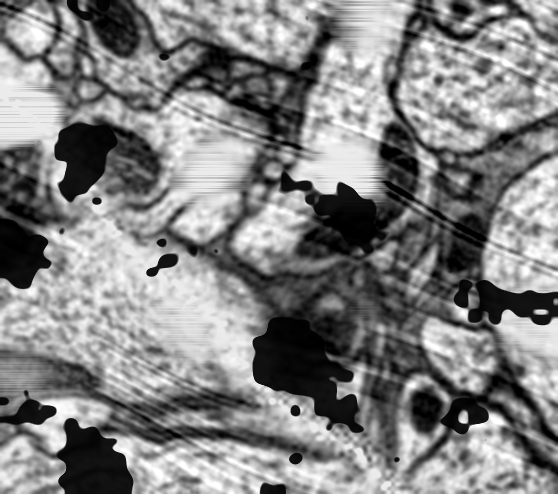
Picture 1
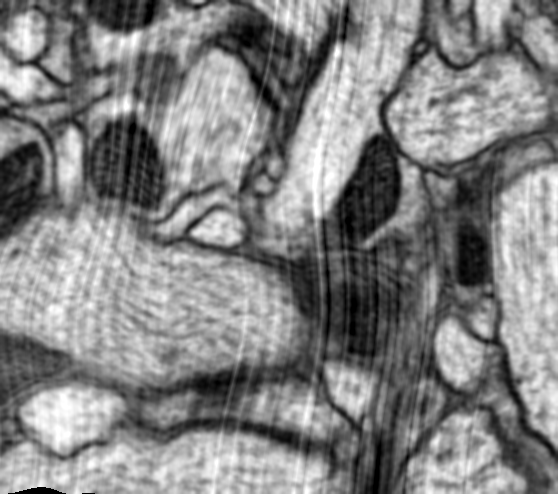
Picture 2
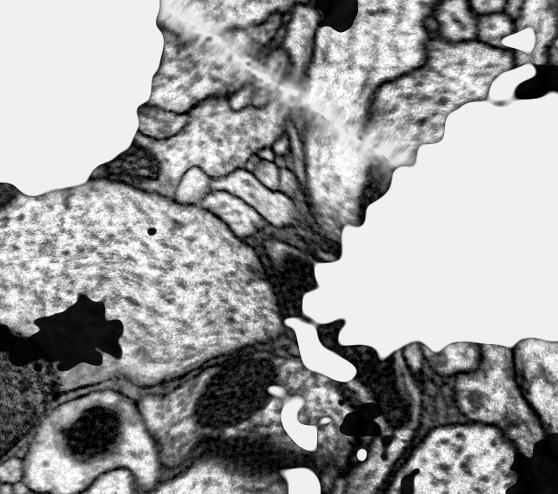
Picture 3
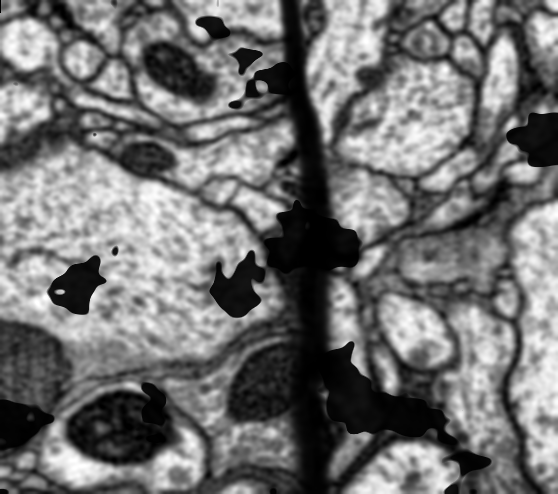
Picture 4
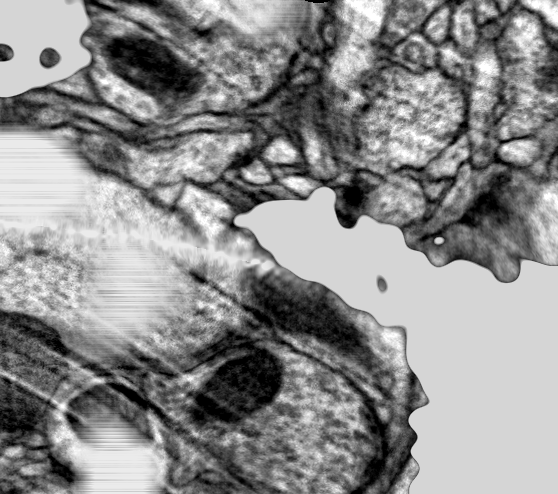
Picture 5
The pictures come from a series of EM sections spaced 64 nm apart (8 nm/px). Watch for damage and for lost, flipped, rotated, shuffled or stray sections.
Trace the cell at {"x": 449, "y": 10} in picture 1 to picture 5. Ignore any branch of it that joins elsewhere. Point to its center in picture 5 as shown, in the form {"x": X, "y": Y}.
{"x": 459, "y": 67}

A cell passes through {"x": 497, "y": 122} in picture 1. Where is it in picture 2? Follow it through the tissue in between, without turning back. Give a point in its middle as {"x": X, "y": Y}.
{"x": 443, "y": 116}

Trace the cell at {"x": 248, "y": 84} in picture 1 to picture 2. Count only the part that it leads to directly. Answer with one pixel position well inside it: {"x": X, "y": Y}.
{"x": 282, "y": 67}

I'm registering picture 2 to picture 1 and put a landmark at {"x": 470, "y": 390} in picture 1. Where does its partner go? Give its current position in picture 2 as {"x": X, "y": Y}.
{"x": 467, "y": 391}

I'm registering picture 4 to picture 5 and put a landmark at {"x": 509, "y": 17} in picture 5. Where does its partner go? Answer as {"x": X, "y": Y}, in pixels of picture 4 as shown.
{"x": 531, "y": 20}

